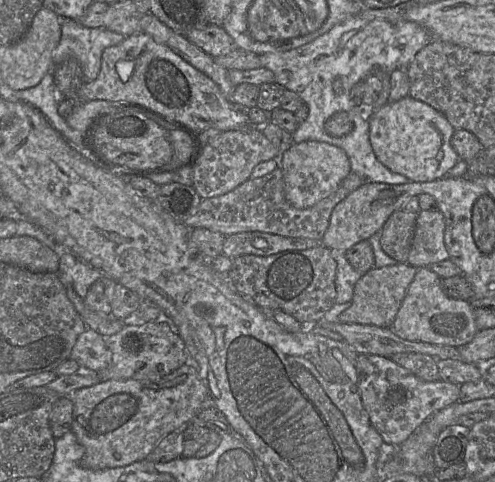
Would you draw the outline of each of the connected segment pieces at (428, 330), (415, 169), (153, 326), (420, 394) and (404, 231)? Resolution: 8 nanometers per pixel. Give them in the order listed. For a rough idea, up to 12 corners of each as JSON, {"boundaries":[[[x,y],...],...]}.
{"boundaries":[[[417,268],[389,327],[405,340],[452,347],[478,328],[470,301]],[[410,95],[375,110],[377,159],[410,181],[460,159],[447,118]],[[165,322],[131,324],[106,337],[100,381],[158,382],[186,363]],[[358,354],[370,423],[399,446],[459,399],[388,357]],[[396,210],[381,228],[381,248],[407,262],[417,215]]]}

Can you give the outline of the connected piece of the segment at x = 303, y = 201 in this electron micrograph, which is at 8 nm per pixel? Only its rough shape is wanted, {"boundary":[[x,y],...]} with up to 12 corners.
{"boundary":[[319,141],[279,155],[297,209],[328,197],[351,172],[344,150]]}

